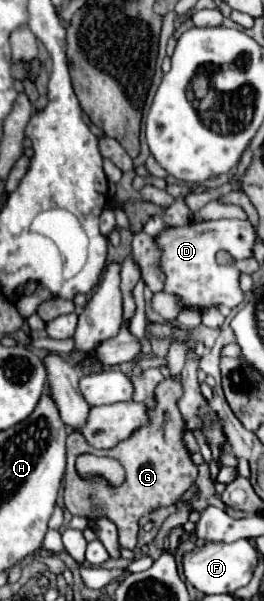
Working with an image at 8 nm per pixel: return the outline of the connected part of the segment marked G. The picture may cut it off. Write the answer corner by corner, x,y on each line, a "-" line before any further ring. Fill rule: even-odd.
164,379
154,389
156,405
148,407
148,425
136,429
128,439
120,441
114,449
90,449
78,433
70,433
66,439
66,475
64,475
64,503
72,515
82,515
86,519
106,517
118,529
120,547
134,549
138,535
138,521
144,515
150,515
158,507
168,507
178,503
184,493
194,485
198,477
198,467
190,461
190,453
184,445
184,421
178,409
178,399
182,397
182,385
-
82,453
92,453
98,457
118,459
126,469
126,481
120,487
110,487
104,479
84,481
76,475
74,461

